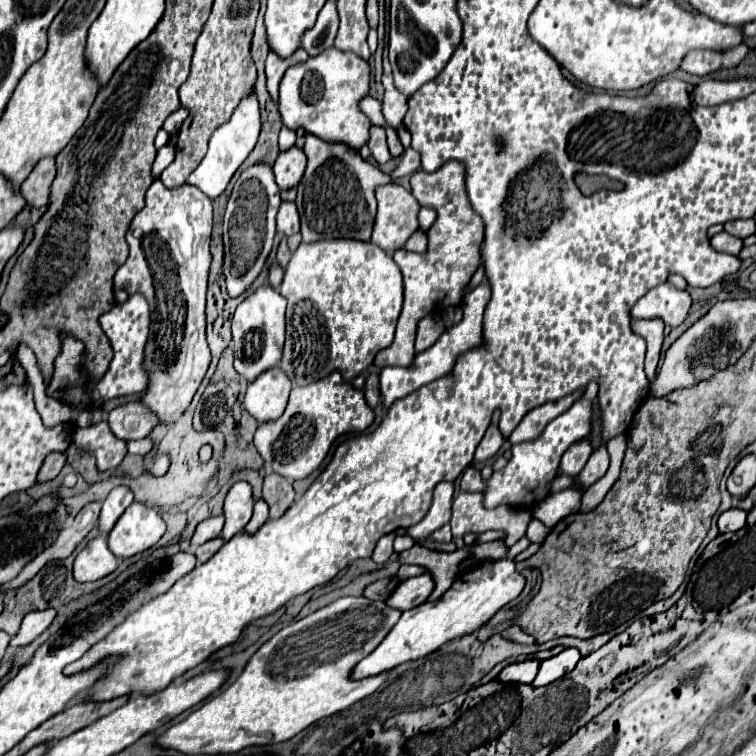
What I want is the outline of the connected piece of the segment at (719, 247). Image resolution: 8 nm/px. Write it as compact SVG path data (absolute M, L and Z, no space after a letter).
M725 231L717 233L715 237L711 237L711 247L715 251L721 251L721 253L731 253L731 255L739 255L741 247L743 247L743 241L739 237L733 237Z

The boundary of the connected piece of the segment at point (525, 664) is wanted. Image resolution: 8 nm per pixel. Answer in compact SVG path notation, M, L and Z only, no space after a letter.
M525 659L517 663L509 663L501 673L499 681L501 683L533 683L537 671L539 671L539 659Z

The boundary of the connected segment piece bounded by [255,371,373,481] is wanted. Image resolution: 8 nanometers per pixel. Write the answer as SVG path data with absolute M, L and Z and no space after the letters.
M333 371L331 375L303 387L293 387L289 403L285 413L275 419L273 423L261 423L255 431L255 447L263 457L263 467L265 473L279 473L289 481L305 479L309 473L313 473L325 459L331 443L343 435L343 433L353 433L353 431L363 431L373 423L373 409L367 405L365 395L361 389L355 389L351 383L343 381L339 371Z

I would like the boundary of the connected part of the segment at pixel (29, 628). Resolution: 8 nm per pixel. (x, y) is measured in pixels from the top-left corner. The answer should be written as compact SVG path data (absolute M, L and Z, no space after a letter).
M43 609L43 611L33 611L33 613L27 613L23 623L21 623L21 629L19 633L11 639L11 645L13 647L21 647L21 645L29 645L35 637L39 637L49 625L51 621L55 619L57 611L55 609Z

